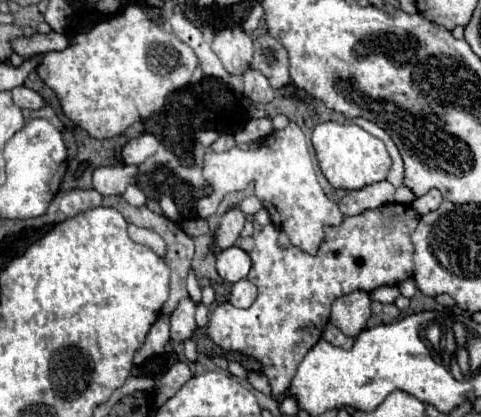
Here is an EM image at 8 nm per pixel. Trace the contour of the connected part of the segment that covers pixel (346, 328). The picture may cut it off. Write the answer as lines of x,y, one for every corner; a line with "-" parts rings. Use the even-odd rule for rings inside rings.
356,290
350,292
342,298
338,298
332,304
332,314
330,314
330,322
334,326
338,326
346,336
356,338
364,328
366,322
370,318
372,310
370,310
370,294

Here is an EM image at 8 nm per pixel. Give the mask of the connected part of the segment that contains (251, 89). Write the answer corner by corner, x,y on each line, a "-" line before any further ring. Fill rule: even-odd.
246,70
244,72
244,96
256,104
268,104
274,98
274,90
270,88
266,76
262,76
258,70

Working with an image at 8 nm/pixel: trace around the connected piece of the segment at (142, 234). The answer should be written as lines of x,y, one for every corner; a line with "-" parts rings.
130,224
130,226
128,226
128,234
130,234
130,238
132,238
134,242
152,248
160,258
166,256
166,244
164,244
164,240
162,240
156,232
146,230
146,228
138,228
138,226

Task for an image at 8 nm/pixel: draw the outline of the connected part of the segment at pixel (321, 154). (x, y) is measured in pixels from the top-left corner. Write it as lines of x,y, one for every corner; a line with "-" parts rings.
322,122
312,132
312,144
322,174
338,190
360,190
368,184
382,182
386,180
386,174
392,164
384,142
354,124

